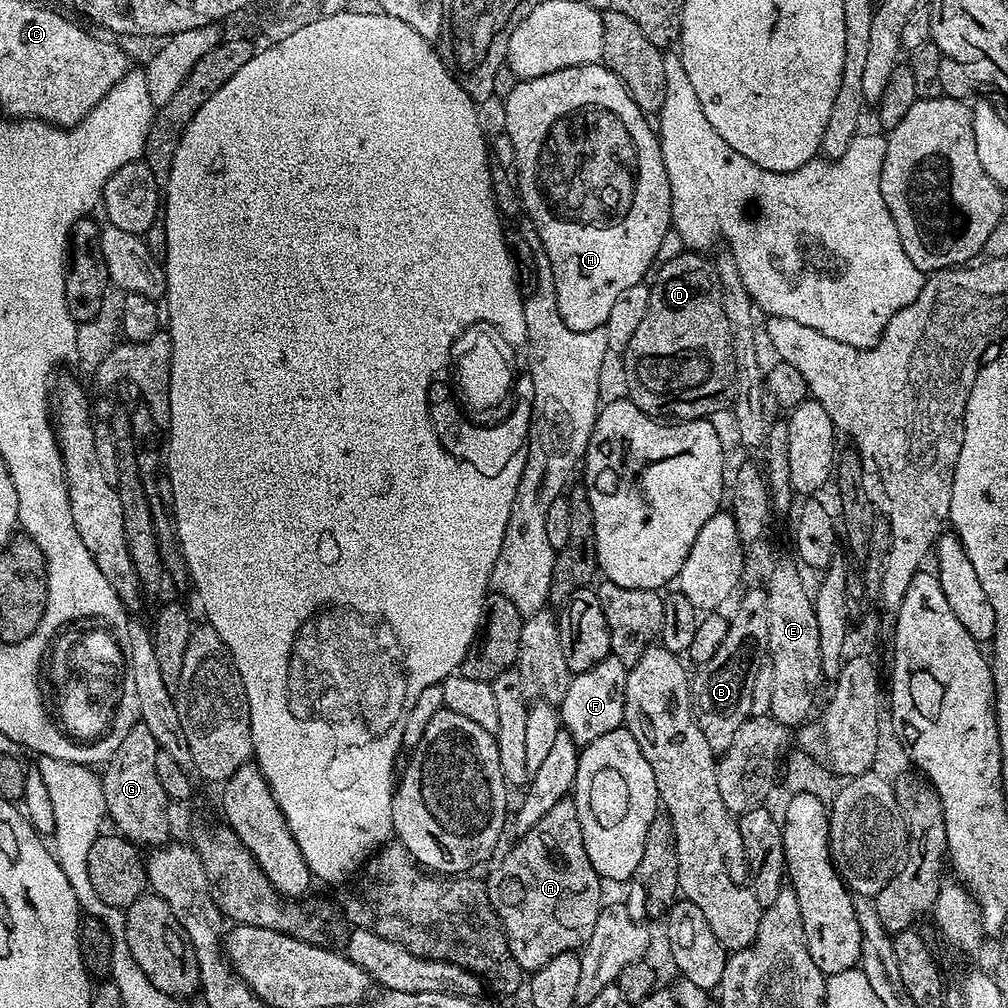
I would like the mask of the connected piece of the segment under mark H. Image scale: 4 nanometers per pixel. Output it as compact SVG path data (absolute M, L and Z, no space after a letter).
M603 63L598 64L583 64L582 66L570 66L566 70L554 70L554 74L542 74L538 78L530 78L529 80L517 79L514 90L510 90L508 96L503 97L502 104L504 104L504 124L502 124L503 131L507 132L510 142L514 142L514 154L516 155L516 167L514 169L514 180L518 185L520 194L520 203L523 211L530 219L531 227L538 230L538 238L542 238L542 246L546 250L546 254L550 258L550 266L554 274L554 290L556 291L556 305L558 306L558 314L562 314L562 322L566 322L566 326L570 326L570 330L578 330L585 332L586 330L594 330L595 328L603 328L606 318L610 318L610 310L614 307L614 301L618 299L618 294L622 294L622 290L627 290L629 286L635 284L645 283L648 271L653 271L654 265L657 263L656 255L660 252L660 247L664 244L664 239L667 238L668 232L670 236L670 229L672 228L672 191L670 190L670 178L666 174L666 166L662 158L662 150L660 149L660 137L657 129L648 125L649 117L644 111L637 106L634 98L630 98L630 94L626 90L624 83L615 76L609 68L605 68Z

